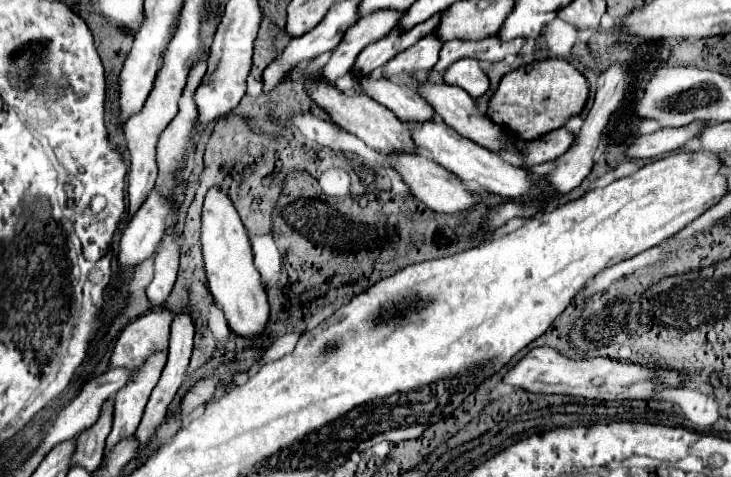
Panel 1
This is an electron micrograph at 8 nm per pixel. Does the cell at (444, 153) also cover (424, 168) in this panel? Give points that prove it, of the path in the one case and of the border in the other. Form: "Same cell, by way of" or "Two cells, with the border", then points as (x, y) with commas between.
Two cells, with the border (420, 151), (427, 154), (434, 163), (439, 163), (444, 169), (451, 171), (456, 177), (459, 177), (462, 180), (463, 186), (466, 186), (473, 192)

